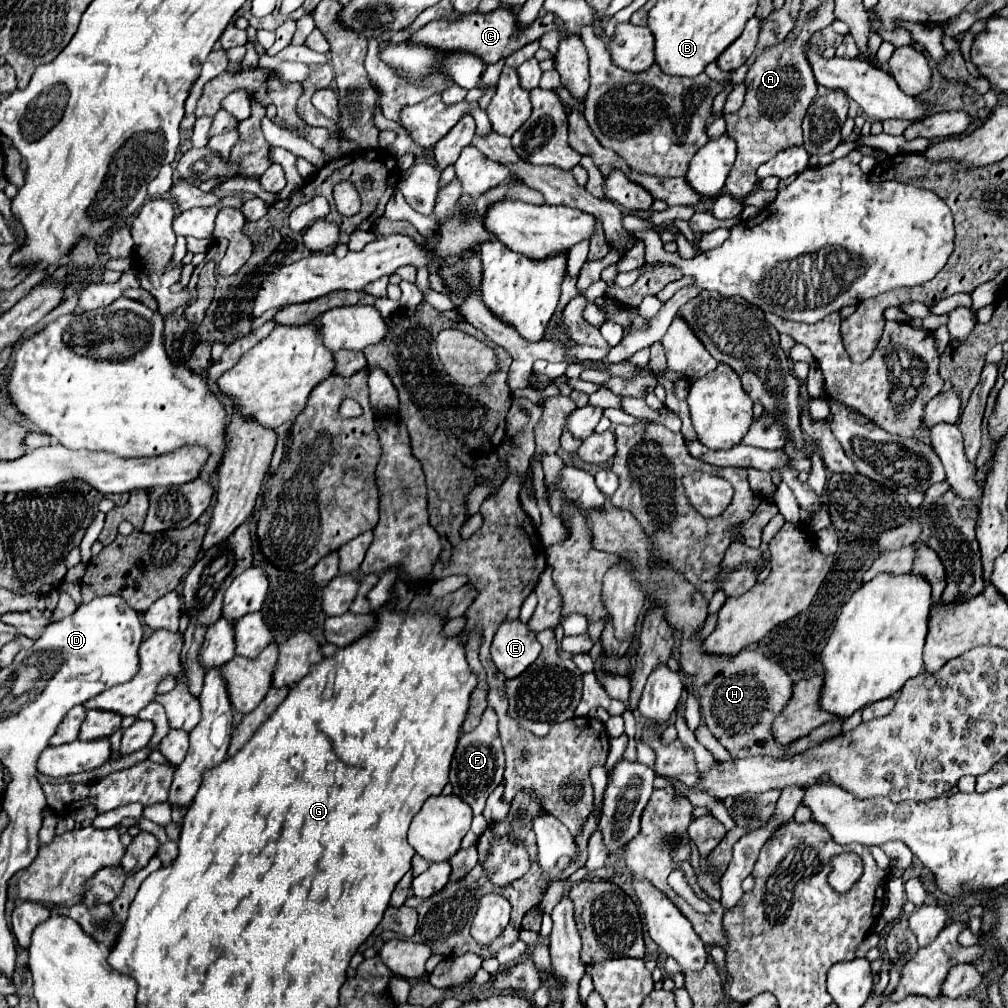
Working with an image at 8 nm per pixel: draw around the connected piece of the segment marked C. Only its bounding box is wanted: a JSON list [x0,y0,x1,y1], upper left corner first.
[408,8,556,64]

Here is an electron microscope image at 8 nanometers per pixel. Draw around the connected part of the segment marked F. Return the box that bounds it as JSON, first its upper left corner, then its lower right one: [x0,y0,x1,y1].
[450,706,504,814]

